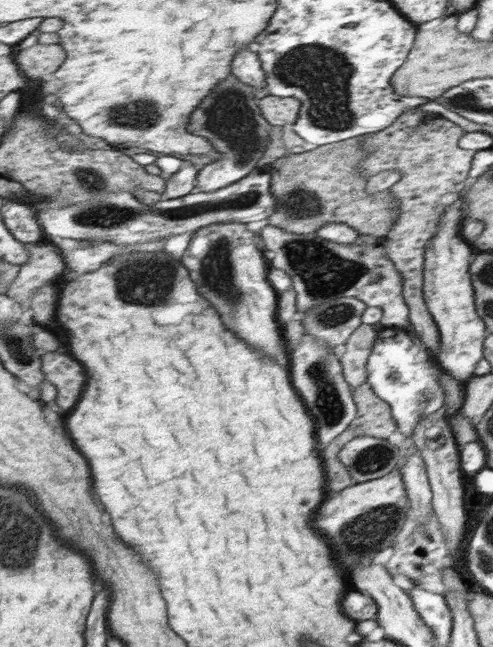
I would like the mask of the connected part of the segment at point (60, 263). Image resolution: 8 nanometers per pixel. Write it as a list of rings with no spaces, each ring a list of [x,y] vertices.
[[[27,243],[30,259],[22,264],[23,269],[20,276],[12,284],[11,297],[19,297],[20,303],[29,308],[32,298],[39,293],[44,286],[53,285],[58,276],[64,274],[66,262],[58,246],[50,244],[30,244]]]

